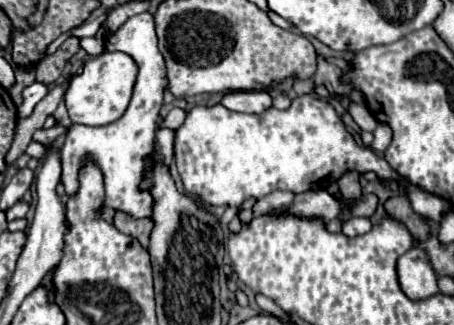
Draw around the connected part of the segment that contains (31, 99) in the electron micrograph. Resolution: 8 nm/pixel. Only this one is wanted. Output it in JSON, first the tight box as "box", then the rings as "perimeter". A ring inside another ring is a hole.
{"box":[18,82,48,118],"perimeter":[[[34,82],[30,84],[28,88],[24,88],[22,92],[22,106],[18,108],[18,118],[26,118],[32,114],[34,106],[48,94],[48,88],[46,84],[40,84],[40,82]]]}

